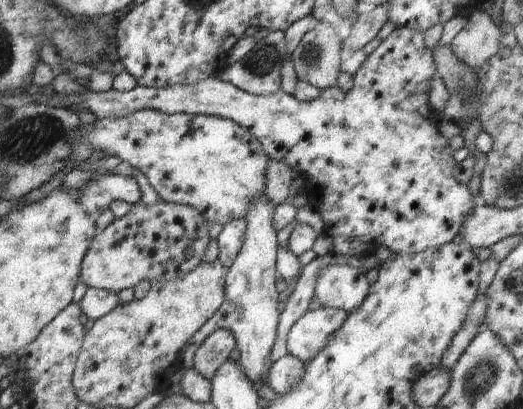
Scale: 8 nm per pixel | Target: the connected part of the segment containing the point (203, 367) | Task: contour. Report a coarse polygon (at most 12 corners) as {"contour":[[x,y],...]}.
{"contour":[[216,330],[195,351],[192,368],[211,381],[236,342]]}

